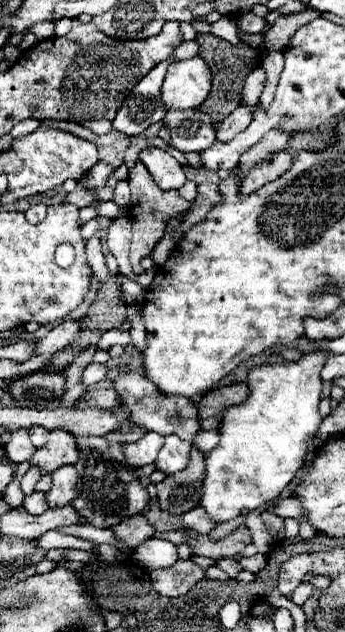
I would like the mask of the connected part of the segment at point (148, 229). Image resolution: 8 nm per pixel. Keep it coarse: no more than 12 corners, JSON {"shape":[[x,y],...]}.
{"shape":[[141,161],[129,169],[131,265],[163,237],[165,223],[191,207],[163,191]]}

